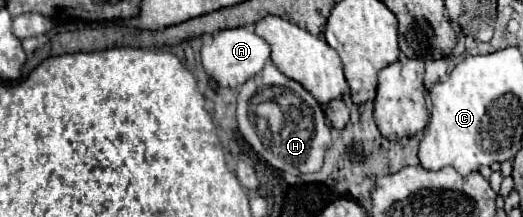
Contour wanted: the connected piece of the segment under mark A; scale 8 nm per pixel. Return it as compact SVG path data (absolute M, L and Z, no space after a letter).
M228 28L214 34L214 38L202 48L202 66L220 86L236 88L242 86L248 78L256 76L266 60L270 58L270 46L264 38L260 38L254 30L248 28Z

